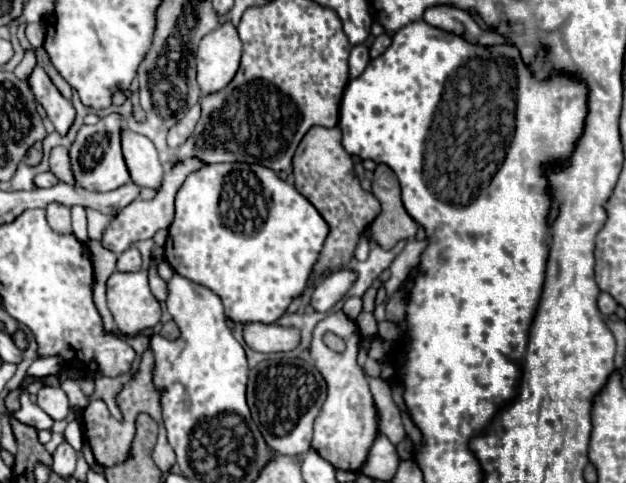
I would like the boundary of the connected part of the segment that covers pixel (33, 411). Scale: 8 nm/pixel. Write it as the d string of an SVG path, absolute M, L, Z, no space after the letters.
M29 394L23 396L23 406L17 412L17 418L37 430L51 430L53 428L53 418L49 414L45 414L37 404L31 404Z

